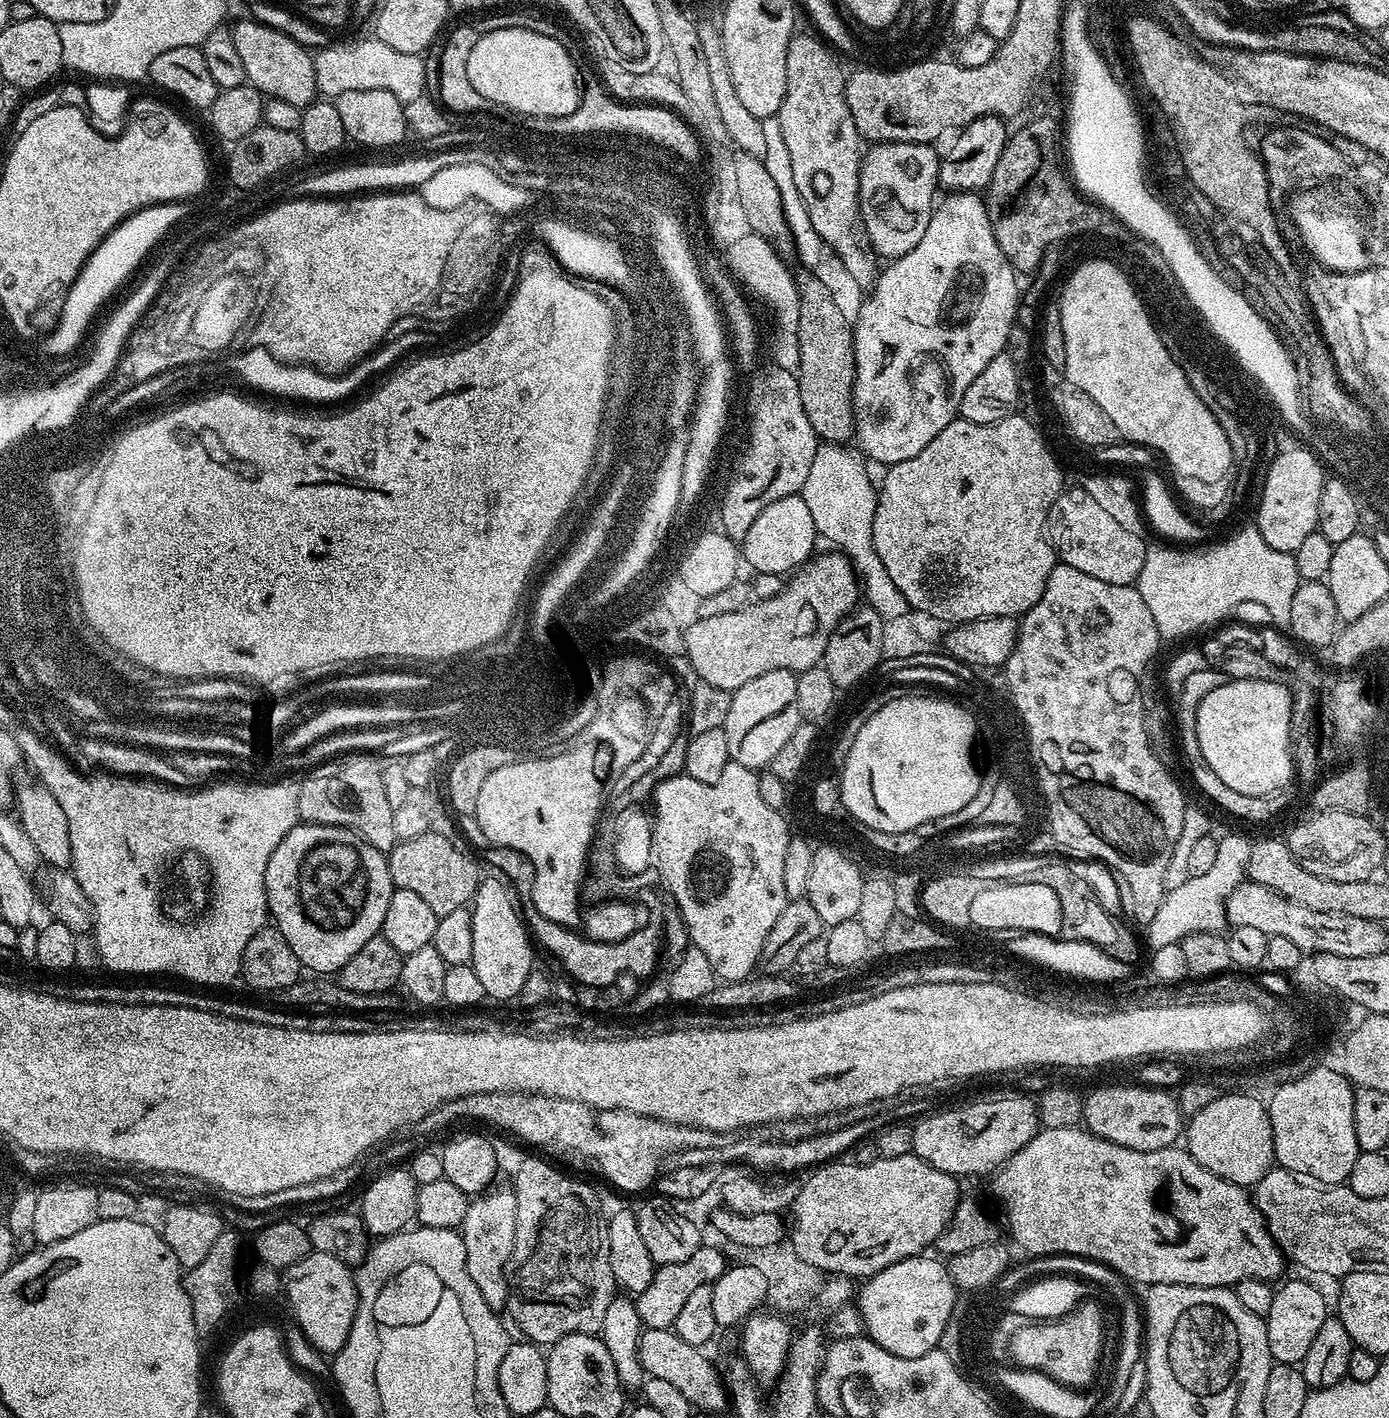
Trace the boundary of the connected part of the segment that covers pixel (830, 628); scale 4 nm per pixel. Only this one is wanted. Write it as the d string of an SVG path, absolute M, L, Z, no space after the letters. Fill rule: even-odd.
M828 550L832 552L824 552L813 555L804 564L801 564L799 568L795 569L787 577L788 585L781 590L777 596L772 596L769 600L760 600L755 602L749 602L745 604L742 610L737 612L731 612L730 614L718 614L717 616L700 616L696 618L696 621L692 625L685 627L684 631L684 651L686 653L686 659L692 663L692 668L697 672L699 679L711 686L721 687L722 690L733 693L737 688L746 686L746 682L750 682L750 678L758 678L758 674L766 674L770 670L790 670L797 674L810 670L811 668L817 667L823 661L824 651L826 650L826 642L830 638L830 634L834 634L834 630L844 620L844 617L852 611L853 608L857 607L862 600L862 585L856 575L856 569L852 566L852 561L839 550Z

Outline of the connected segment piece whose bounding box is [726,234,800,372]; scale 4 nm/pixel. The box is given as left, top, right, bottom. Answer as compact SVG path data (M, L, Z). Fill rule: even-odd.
M755 234L748 235L726 248L728 268L737 276L735 279L753 301L761 300L772 311L772 320L776 323L776 329L772 332L772 356L776 359L773 360L775 367L795 372L800 367L796 341L800 286L797 277L792 277L791 270L784 265L783 258L775 251L779 252L772 241Z

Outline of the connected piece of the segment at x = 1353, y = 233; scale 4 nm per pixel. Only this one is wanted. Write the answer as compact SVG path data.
M1291 195L1287 214L1292 216L1303 240L1303 247L1311 259L1322 267L1336 272L1358 272L1370 268L1369 241L1360 229L1360 220L1347 204L1335 204L1329 200L1314 200L1312 196Z

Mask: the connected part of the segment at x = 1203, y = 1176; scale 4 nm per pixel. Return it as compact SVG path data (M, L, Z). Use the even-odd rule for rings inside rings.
M1083 1126L1054 1130L1053 1128L1040 1128L1018 1154L1014 1154L1001 1168L996 1169L991 1177L992 1192L1000 1199L1004 1207L1004 1216L1008 1219L1008 1232L1012 1235L1011 1243L1028 1252L1029 1257L1042 1256L1082 1256L1086 1260L1097 1260L1113 1272L1133 1280L1136 1284L1151 1286L1154 1284L1181 1284L1182 1286L1198 1286L1199 1288L1232 1288L1240 1280L1258 1278L1269 1282L1275 1281L1275 1276L1286 1265L1286 1257L1279 1245L1264 1224L1262 1214L1257 1210L1253 1197L1248 1196L1241 1185L1230 1182L1226 1178L1218 1178L1206 1166L1198 1163L1187 1150L1180 1146L1159 1148L1158 1150L1130 1150L1126 1146L1118 1146L1106 1138L1098 1138L1094 1133Z

